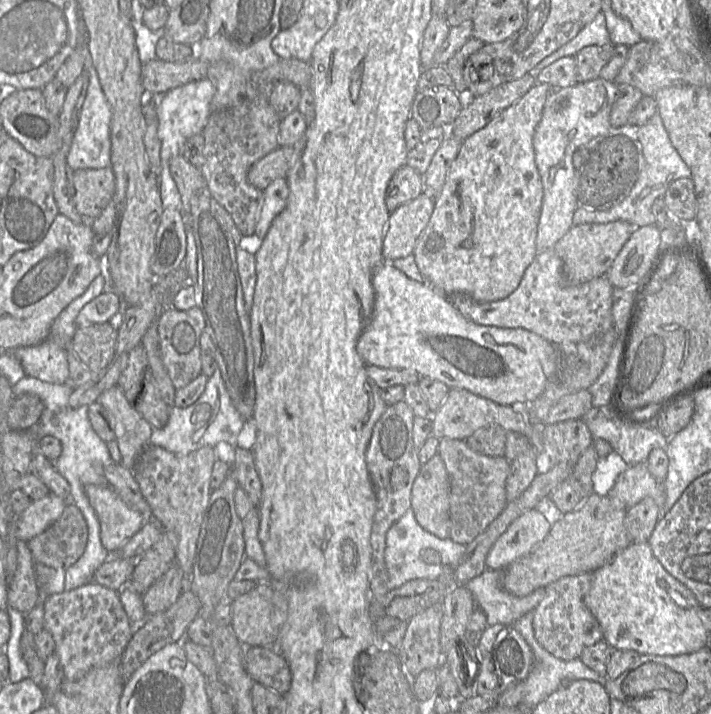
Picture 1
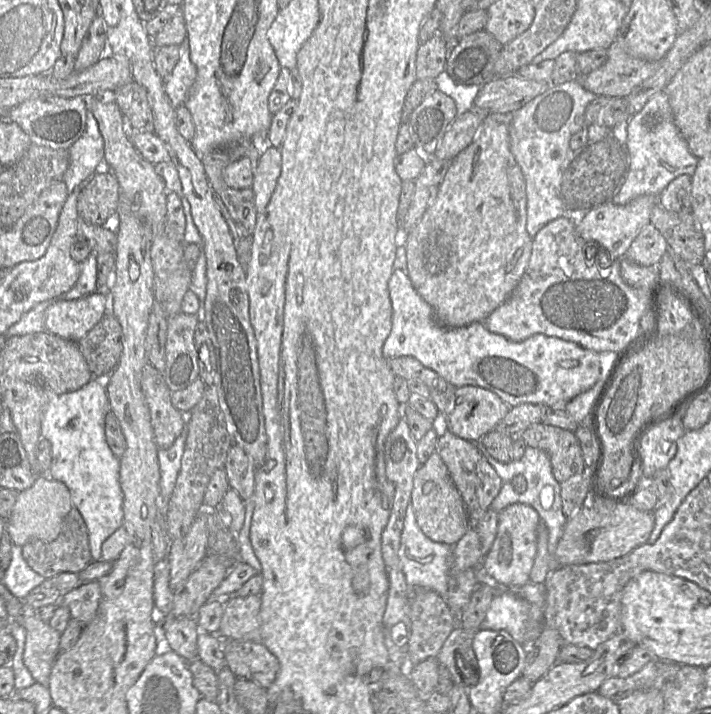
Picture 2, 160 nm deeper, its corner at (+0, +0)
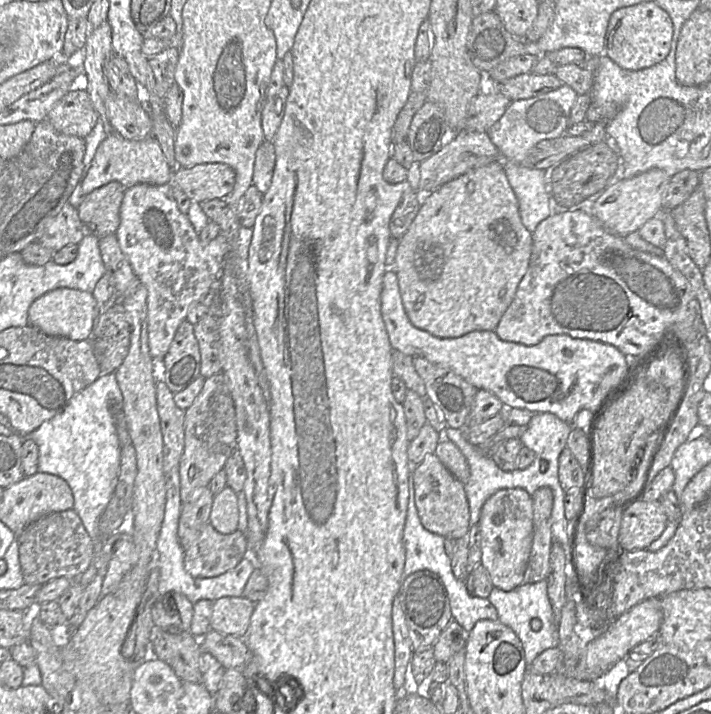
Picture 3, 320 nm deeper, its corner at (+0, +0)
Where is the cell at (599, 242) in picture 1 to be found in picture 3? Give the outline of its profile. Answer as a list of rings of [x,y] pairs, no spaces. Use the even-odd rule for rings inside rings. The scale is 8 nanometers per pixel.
[[[654,168],[632,178],[622,179],[607,188],[593,203],[591,213],[607,230],[625,238],[637,232],[652,217],[661,215],[663,195],[671,177],[665,171]]]

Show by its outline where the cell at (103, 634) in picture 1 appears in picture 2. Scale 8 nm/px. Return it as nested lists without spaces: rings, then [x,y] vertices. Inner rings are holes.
[[[92,580],[62,596],[56,605],[66,606],[71,618],[86,626],[94,619],[100,600],[101,580]]]

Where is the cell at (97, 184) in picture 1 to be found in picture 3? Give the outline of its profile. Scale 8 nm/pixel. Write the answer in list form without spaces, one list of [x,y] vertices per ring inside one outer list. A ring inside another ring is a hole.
[[[113,181],[86,194],[76,207],[86,232],[104,237],[115,234],[120,225],[120,208],[126,188]]]

